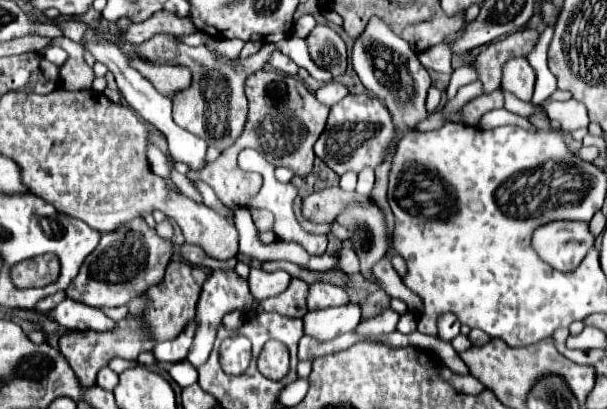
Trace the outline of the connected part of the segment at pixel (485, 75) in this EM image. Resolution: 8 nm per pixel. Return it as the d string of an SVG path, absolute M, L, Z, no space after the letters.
M532 29L516 31L502 39L496 39L482 47L482 53L476 57L478 79L484 83L484 93L490 93L500 87L502 67L512 57L526 57L538 43L540 33Z

